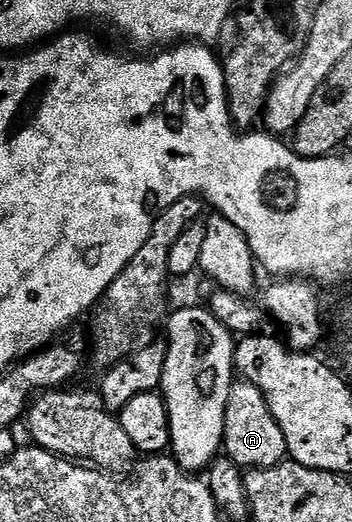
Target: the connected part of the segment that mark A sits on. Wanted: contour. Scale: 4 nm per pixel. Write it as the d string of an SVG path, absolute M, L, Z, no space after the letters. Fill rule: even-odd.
M240 379L233 384L225 413L223 452L241 470L274 467L288 457L288 448L276 420L268 411L264 396Z

